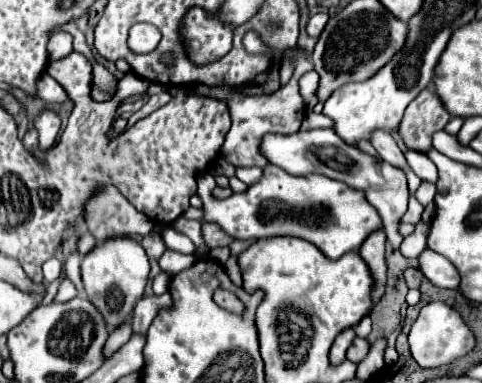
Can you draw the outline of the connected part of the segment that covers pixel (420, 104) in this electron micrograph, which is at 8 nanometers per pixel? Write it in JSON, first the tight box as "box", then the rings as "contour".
{"box":[399,89,451,153],"contour":[[[425,89],[405,109],[399,133],[409,149],[423,153],[431,149],[431,135],[443,129],[449,119],[451,117],[445,113],[445,105],[437,101],[437,95],[431,89]]]}

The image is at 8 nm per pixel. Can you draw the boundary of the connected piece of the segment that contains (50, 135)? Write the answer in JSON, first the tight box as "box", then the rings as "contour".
{"box":[35,111,61,151],"contour":[[[45,111],[35,119],[35,129],[39,131],[39,151],[49,151],[55,145],[61,119],[53,111]]]}

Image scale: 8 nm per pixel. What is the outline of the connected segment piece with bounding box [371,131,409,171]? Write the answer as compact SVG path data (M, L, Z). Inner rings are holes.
M375 131L375 133L373 133L373 139L371 139L371 145L377 149L377 153L379 153L379 155L383 157L383 161L387 161L389 165L393 165L393 167L397 167L397 169L403 169L403 171L409 169L405 157L403 157L403 153L401 153L401 149L397 147L395 139L393 139L389 133L385 133L385 131Z

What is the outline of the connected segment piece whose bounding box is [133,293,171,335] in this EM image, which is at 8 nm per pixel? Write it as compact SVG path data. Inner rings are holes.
M165 293L161 297L157 297L157 295L141 297L141 301L137 301L137 305L135 305L135 327L133 327L133 333L145 335L149 325L151 325L151 321L153 321L153 317L155 317L155 313L157 313L157 309L167 307L169 299L171 299L169 293Z

